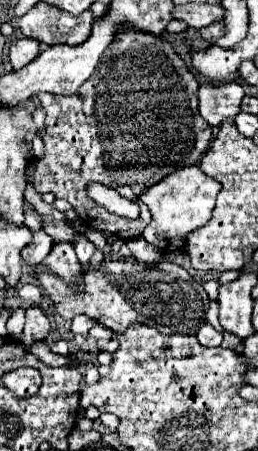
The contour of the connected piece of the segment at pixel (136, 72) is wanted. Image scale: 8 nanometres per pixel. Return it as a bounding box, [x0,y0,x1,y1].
[34,27,212,241]

